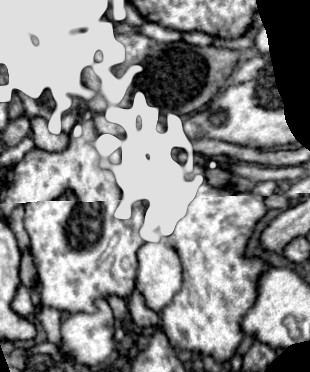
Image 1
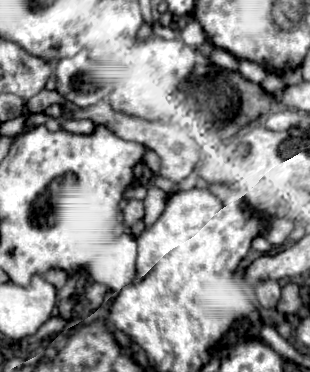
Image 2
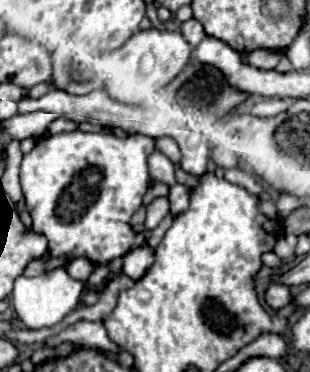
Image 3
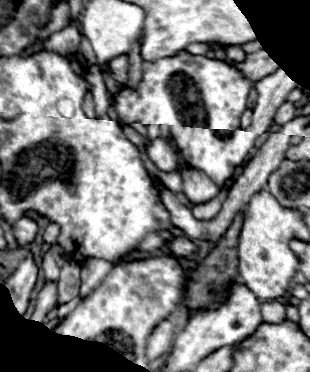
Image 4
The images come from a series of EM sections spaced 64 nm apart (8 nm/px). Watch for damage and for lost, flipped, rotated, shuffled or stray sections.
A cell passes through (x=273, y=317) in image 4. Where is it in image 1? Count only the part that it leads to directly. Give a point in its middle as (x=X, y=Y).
(x=133, y=17)

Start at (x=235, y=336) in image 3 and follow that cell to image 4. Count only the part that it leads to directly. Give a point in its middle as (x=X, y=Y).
(x=66, y=155)

